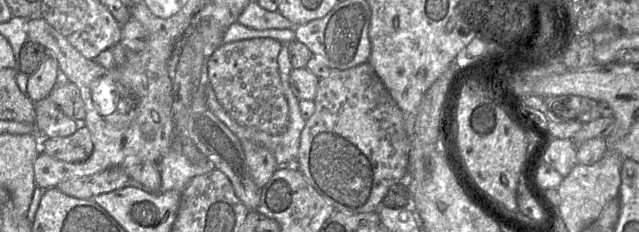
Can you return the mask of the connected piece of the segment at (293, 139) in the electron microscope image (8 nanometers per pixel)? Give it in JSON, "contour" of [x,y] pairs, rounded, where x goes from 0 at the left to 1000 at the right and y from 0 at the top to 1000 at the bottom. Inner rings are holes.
{"contour":[[[443,190],[441,207],[435,237],[435,297],[438,319],[438,345],[441,366],[441,392],[443,405],[451,440],[452,461],[452,543],[446,573],[440,582],[423,582],[415,569],[405,565],[399,552],[387,547],[372,534],[369,522],[366,522],[357,483],[347,461],[347,453],[340,431],[335,388],[332,371],[327,362],[322,371],[322,440],[326,466],[349,526],[352,530],[358,552],[360,565],[363,565],[376,603],[379,608],[391,608],[404,629],[415,634],[419,647],[423,647],[427,668],[432,681],[432,694],[435,711],[446,711],[454,698],[463,698],[465,694],[465,668],[469,625],[469,586],[471,569],[477,543],[479,517],[474,513],[469,466],[468,466],[468,427],[460,409],[457,397],[455,371],[454,371],[454,315],[459,297],[454,246],[452,246],[452,220],[451,220],[451,194]]]}

